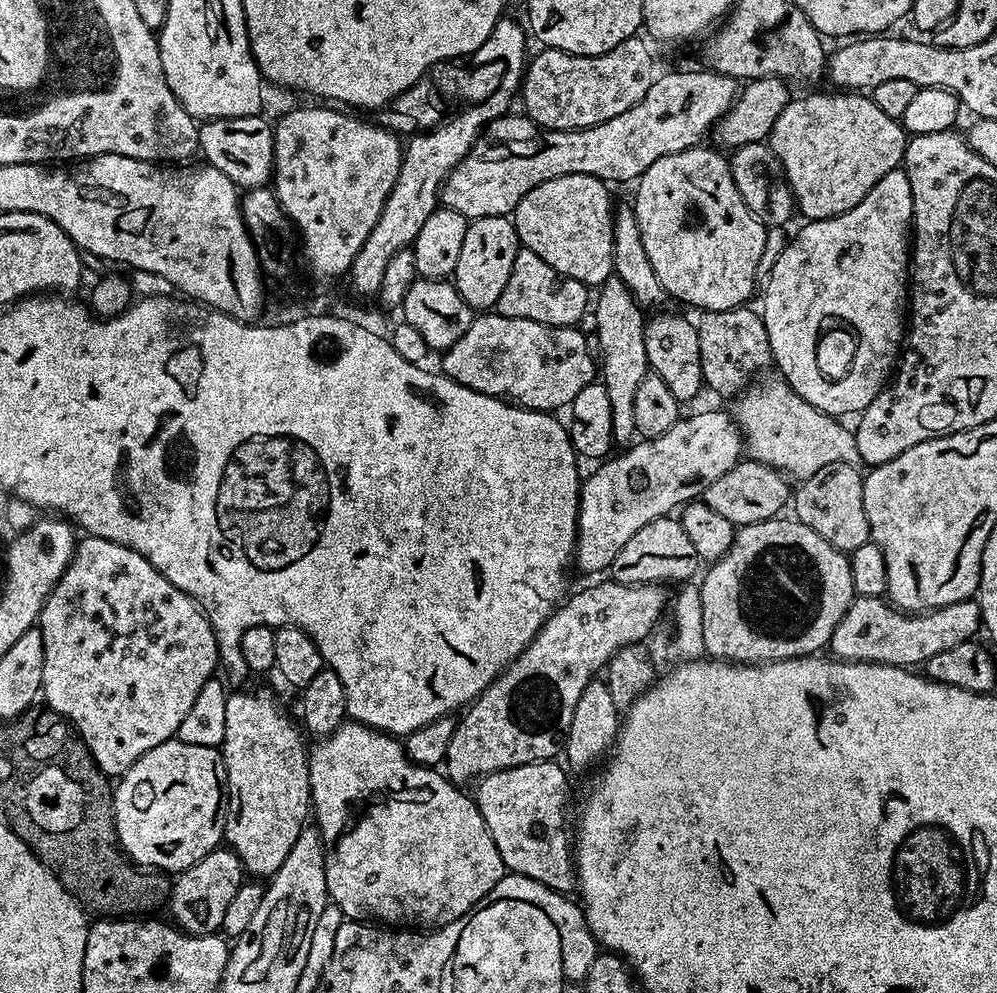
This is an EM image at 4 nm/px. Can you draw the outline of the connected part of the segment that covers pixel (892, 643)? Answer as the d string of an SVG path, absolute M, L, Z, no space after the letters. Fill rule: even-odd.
M857 596L834 630L830 652L837 660L860 660L863 664L892 664L896 668L911 669L923 666L941 650L951 650L958 642L973 639L981 628L980 602L976 598L954 602L933 612L909 614L893 608L884 596Z

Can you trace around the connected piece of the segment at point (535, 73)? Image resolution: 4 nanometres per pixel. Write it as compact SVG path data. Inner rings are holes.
M637 34L618 42L614 50L601 56L575 56L557 48L541 47L540 53L527 61L522 77L523 115L538 127L554 132L572 132L575 128L598 126L610 122L610 118L618 118L618 114L637 104L652 85L652 52L647 43L649 41L643 35Z

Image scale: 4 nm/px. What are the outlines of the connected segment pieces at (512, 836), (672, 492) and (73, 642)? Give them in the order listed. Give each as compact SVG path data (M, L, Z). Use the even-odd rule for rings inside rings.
M543 760L514 766L505 772L486 774L479 777L475 785L474 799L482 814L482 822L486 822L486 830L490 830L490 838L494 838L494 846L498 846L505 869L518 876L534 878L534 882L542 882L542 886L550 886L556 892L568 894L571 888L573 891L577 887L578 881L574 844L570 839L570 816L568 820L568 776L558 765L556 760Z
M727 411L696 412L693 416L687 416L676 420L674 426L666 430L666 434L653 440L641 439L625 447L621 456L613 455L605 459L599 466L593 467L596 469L589 476L587 473L583 477L580 485L580 509L576 515L575 567L580 567L584 572L607 573L614 558L618 558L618 550L622 550L622 546L626 546L626 542L630 542L638 530L642 530L642 526L675 513L681 506L703 497L710 482L718 482L726 470L740 463L742 437L736 421Z
M85 535L77 543L76 553L66 566L62 578L46 598L44 608L40 612L38 627L44 643L43 699L48 699L45 700L47 707L63 716L80 733L85 746L92 752L94 764L97 764L106 775L113 776L113 778L123 776L126 770L130 770L130 766L134 766L134 762L138 762L138 758L142 758L142 754L154 750L154 746L175 737L178 726L182 726L182 718L186 718L186 714L190 714L190 706L194 706L194 698L198 698L198 690L202 690L202 686L207 680L213 679L215 672L212 671L217 671L220 663L214 630L208 619L204 617L200 605L195 600L191 600L185 592L178 590L178 586L174 586L174 582L165 578L145 556L118 542L110 542L106 538L97 536Z

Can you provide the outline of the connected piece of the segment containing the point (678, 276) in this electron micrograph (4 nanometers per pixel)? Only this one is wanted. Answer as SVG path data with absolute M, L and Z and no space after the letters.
M704 147L687 148L678 154L658 158L658 162L654 162L654 166L650 166L650 170L646 170L640 175L640 179L635 185L635 188L637 188L634 207L638 218L638 226L642 230L642 246L646 246L646 258L650 258L650 266L654 266L654 274L664 288L665 293L669 297L673 296L674 299L681 300L684 304L693 304L694 307L700 308L699 310L704 312L713 312L714 310L738 308L747 305L751 301L748 299L751 298L752 291L756 288L756 272L761 271L760 259L762 258L762 250L766 246L768 228L748 209L742 194L738 194L738 186L732 177L732 165L729 157L715 147Z

